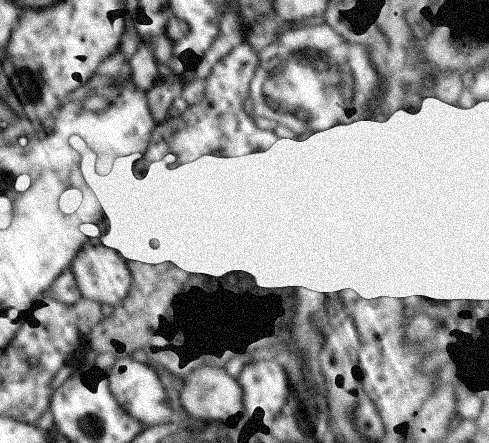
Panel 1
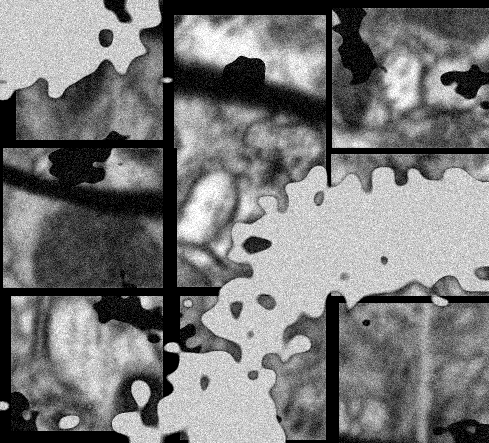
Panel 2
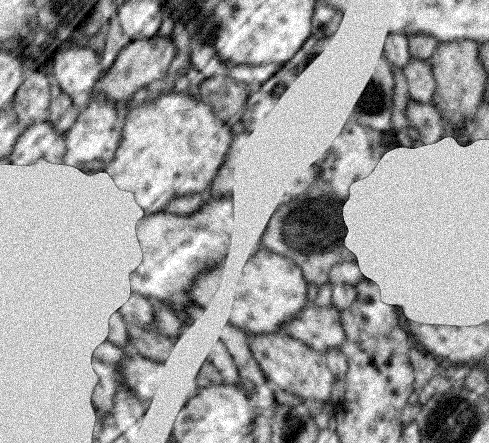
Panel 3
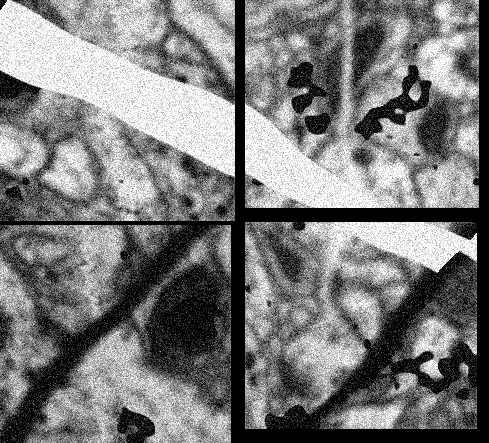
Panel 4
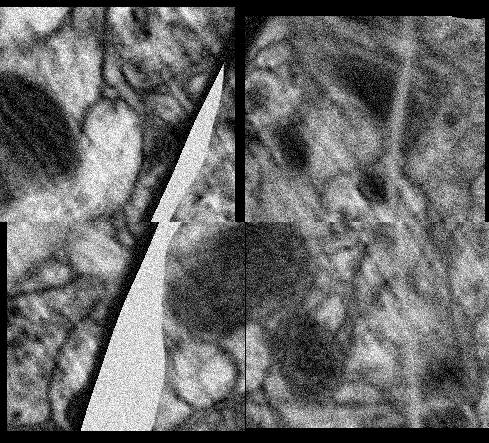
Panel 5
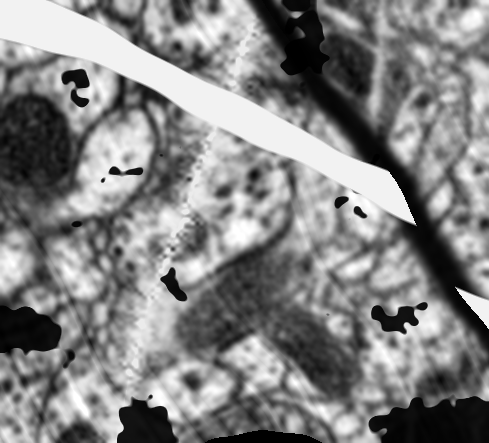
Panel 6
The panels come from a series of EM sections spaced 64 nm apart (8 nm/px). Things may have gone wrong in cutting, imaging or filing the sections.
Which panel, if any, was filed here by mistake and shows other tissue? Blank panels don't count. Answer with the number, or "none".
3

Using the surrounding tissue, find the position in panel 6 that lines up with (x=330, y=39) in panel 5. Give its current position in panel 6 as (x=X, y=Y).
(x=330, y=30)

